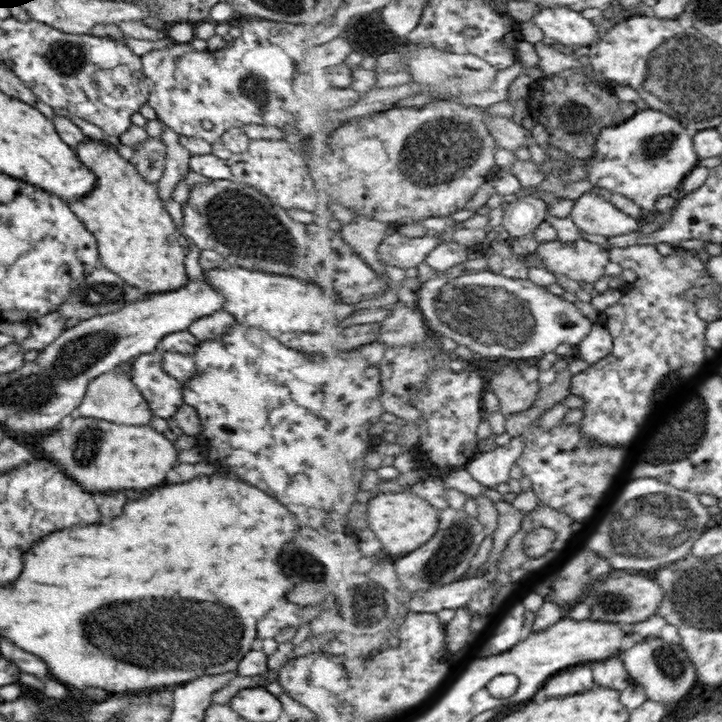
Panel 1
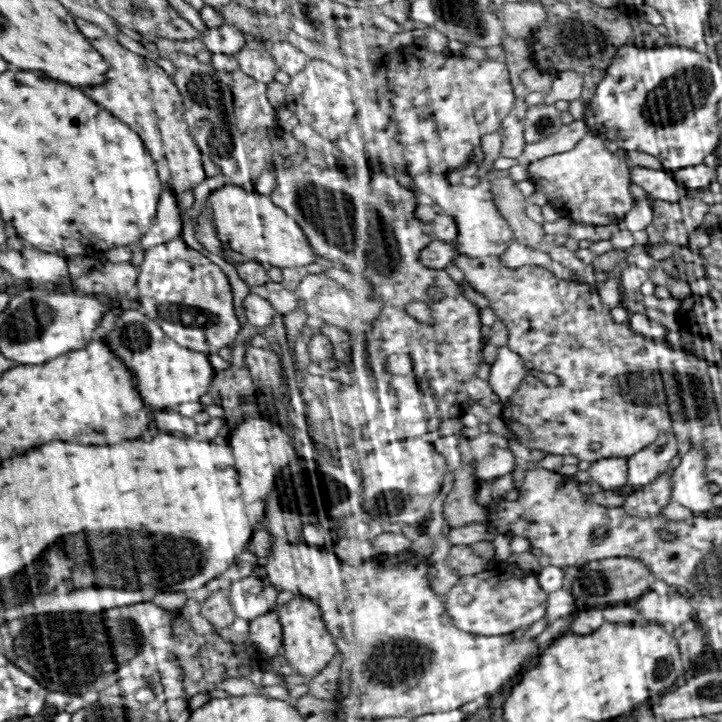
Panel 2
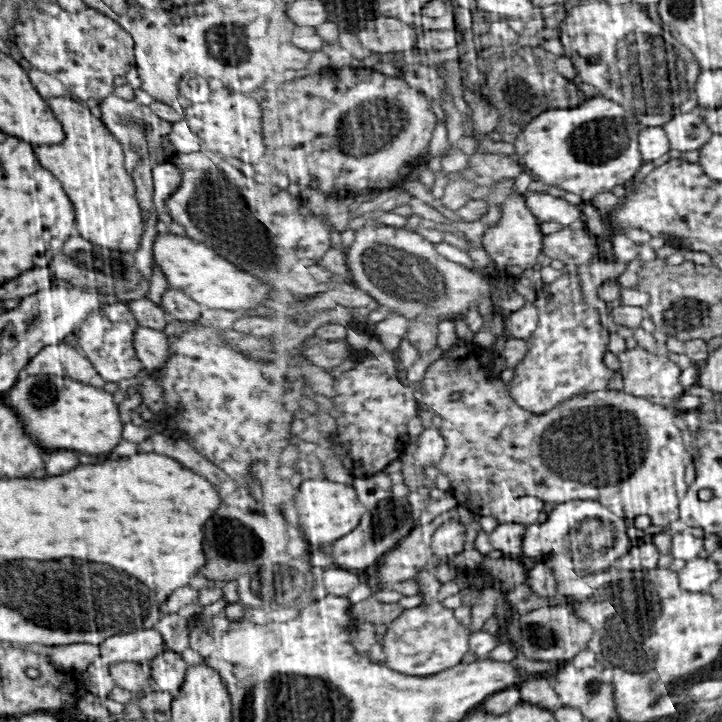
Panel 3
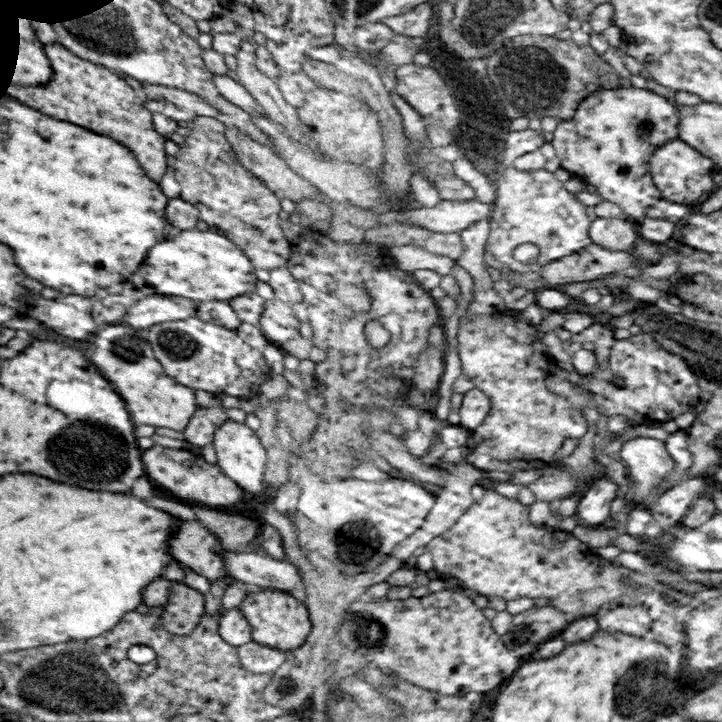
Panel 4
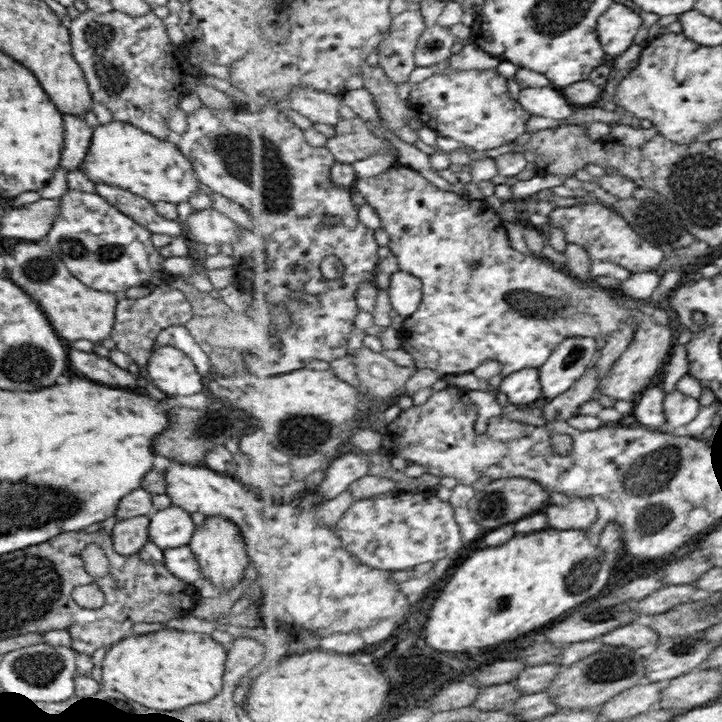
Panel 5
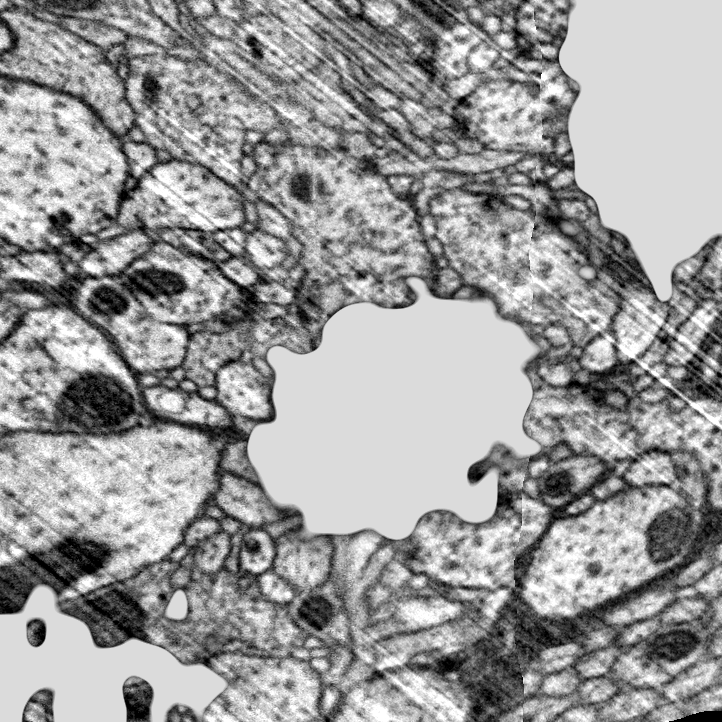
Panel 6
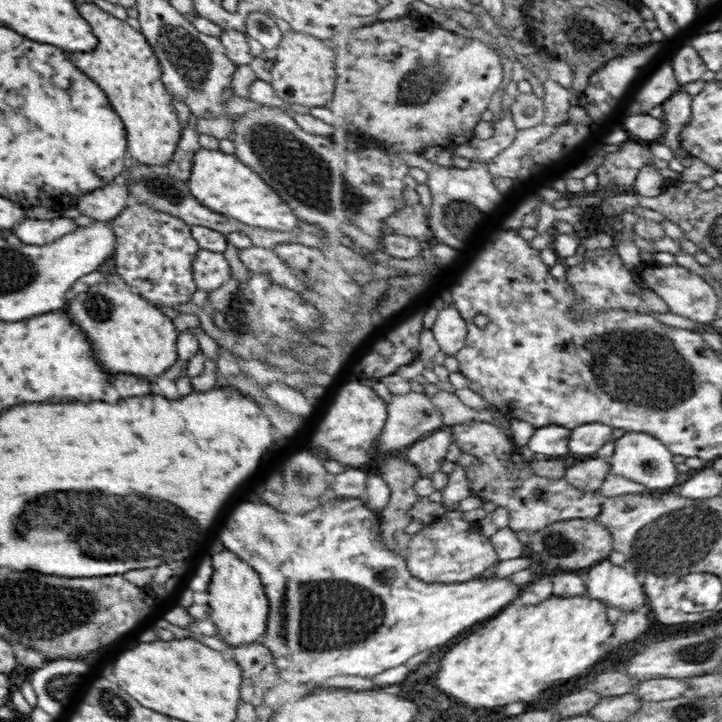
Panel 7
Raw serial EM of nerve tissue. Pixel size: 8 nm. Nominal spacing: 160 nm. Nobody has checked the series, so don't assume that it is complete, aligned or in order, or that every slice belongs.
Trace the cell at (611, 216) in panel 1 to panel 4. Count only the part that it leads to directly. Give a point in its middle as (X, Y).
(611, 234)

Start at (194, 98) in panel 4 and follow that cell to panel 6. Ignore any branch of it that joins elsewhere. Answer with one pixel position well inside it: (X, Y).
(105, 37)

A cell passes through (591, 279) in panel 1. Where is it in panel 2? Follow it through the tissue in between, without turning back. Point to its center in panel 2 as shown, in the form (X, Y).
(590, 185)

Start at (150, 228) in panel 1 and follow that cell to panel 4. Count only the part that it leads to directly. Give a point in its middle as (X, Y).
(85, 94)

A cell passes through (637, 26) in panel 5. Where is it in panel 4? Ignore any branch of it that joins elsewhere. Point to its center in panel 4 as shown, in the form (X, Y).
(683, 174)

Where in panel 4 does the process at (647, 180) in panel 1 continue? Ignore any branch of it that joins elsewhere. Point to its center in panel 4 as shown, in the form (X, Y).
(609, 144)

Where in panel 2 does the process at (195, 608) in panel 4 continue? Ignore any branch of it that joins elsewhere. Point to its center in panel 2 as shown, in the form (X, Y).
(217, 611)

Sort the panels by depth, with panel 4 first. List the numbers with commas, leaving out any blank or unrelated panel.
4, 6, 5, 2, 7, 3, 1

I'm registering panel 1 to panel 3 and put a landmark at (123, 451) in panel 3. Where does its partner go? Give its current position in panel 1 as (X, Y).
(182, 483)

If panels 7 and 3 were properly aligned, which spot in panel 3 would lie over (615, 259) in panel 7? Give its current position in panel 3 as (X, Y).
(572, 339)

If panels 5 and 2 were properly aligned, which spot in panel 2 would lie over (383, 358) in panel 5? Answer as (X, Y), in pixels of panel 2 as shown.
(477, 432)

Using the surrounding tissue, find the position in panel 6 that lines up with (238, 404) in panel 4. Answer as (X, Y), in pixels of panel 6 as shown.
(232, 332)

